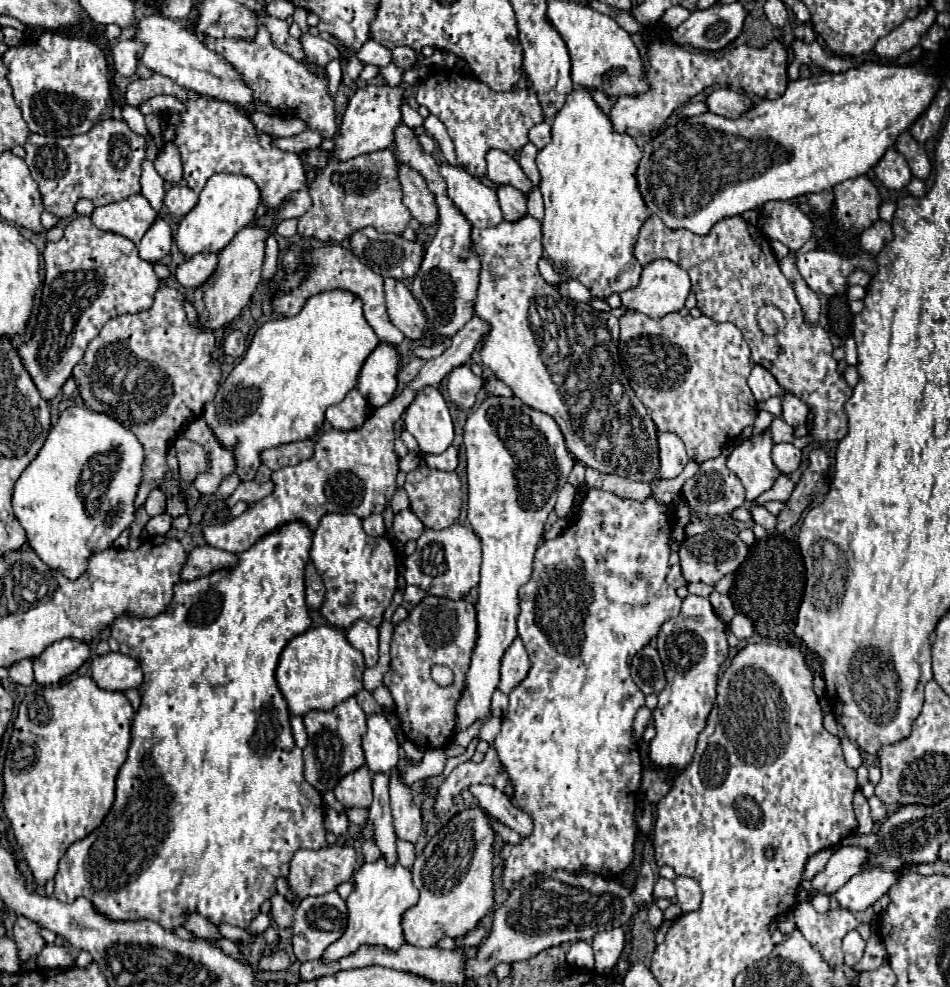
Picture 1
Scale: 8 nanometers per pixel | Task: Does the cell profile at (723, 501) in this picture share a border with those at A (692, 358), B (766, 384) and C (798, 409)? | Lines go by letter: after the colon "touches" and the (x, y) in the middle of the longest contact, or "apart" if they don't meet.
A: touches (710, 458)
B: apart
C: apart

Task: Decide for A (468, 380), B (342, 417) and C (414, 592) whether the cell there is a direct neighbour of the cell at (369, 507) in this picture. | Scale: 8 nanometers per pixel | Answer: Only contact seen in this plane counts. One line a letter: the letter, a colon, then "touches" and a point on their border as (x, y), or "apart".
A: touches (455, 367)
B: touches (358, 426)
C: apart

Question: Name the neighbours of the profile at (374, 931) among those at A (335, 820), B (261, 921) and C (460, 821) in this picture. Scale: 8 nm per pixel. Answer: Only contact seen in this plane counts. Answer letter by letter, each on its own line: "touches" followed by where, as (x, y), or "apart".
A: apart
B: apart
C: touches (410, 906)

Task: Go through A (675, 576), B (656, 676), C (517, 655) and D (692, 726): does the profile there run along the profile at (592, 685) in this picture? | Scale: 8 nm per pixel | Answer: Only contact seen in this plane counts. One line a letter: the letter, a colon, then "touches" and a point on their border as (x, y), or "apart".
A: touches (666, 580)
B: touches (630, 672)
C: touches (529, 660)
D: touches (670, 618)

